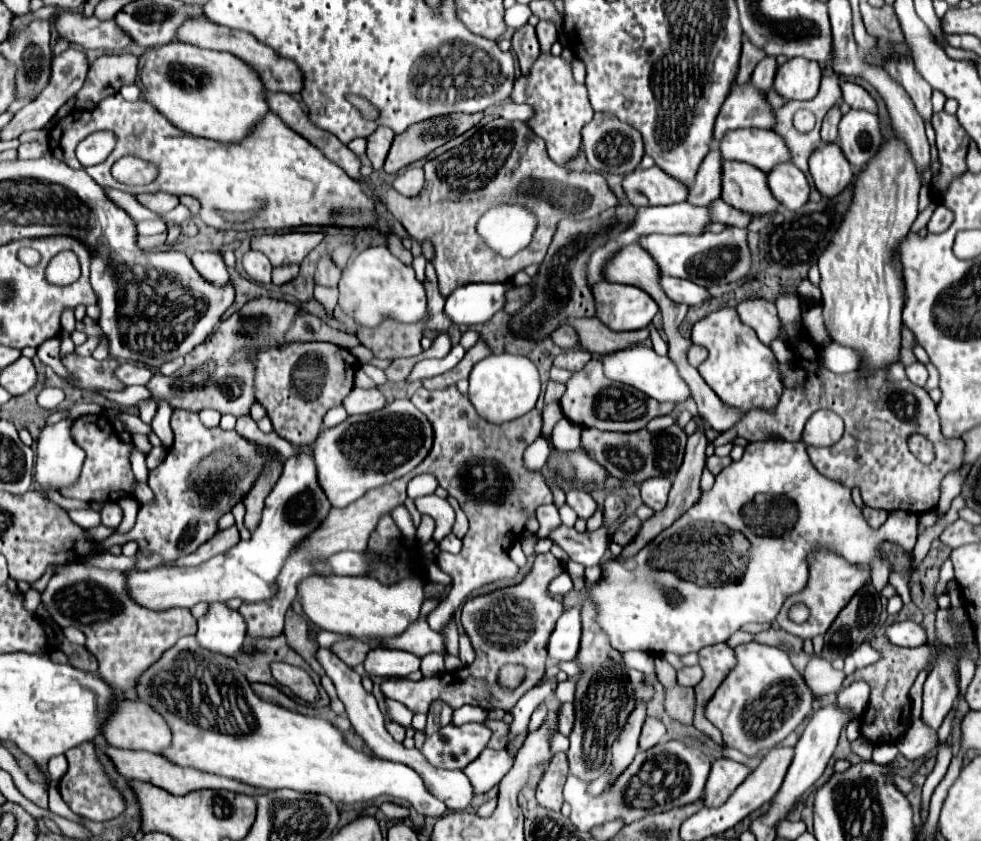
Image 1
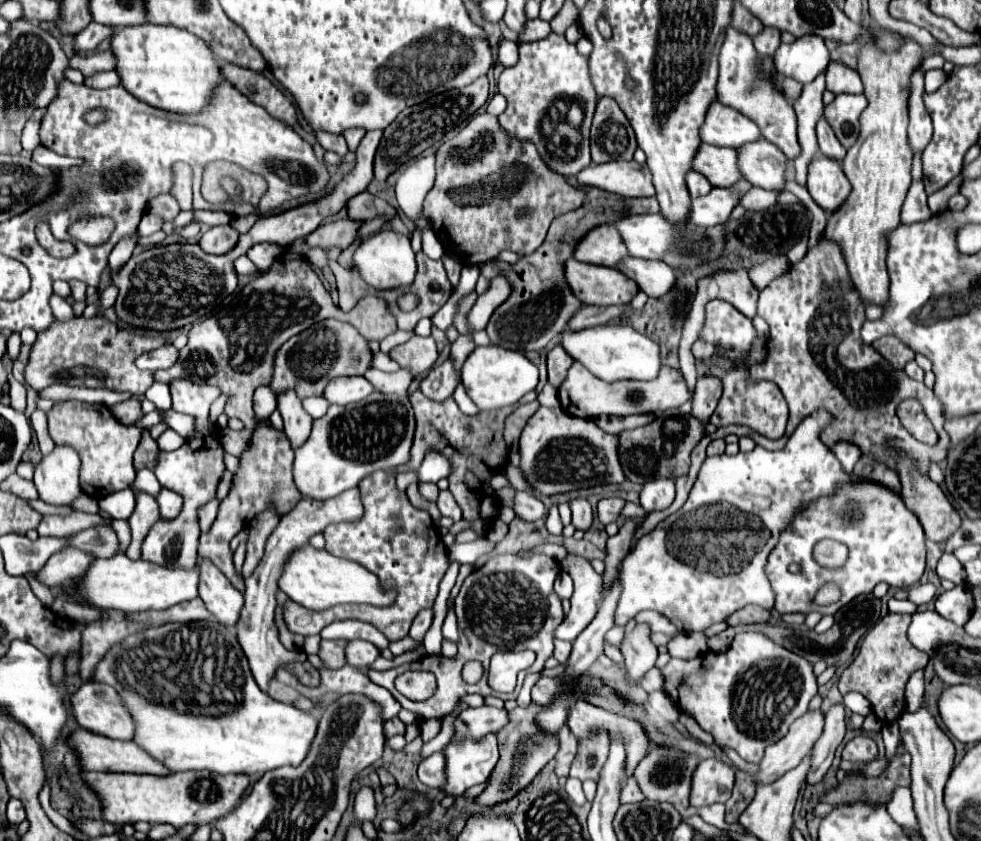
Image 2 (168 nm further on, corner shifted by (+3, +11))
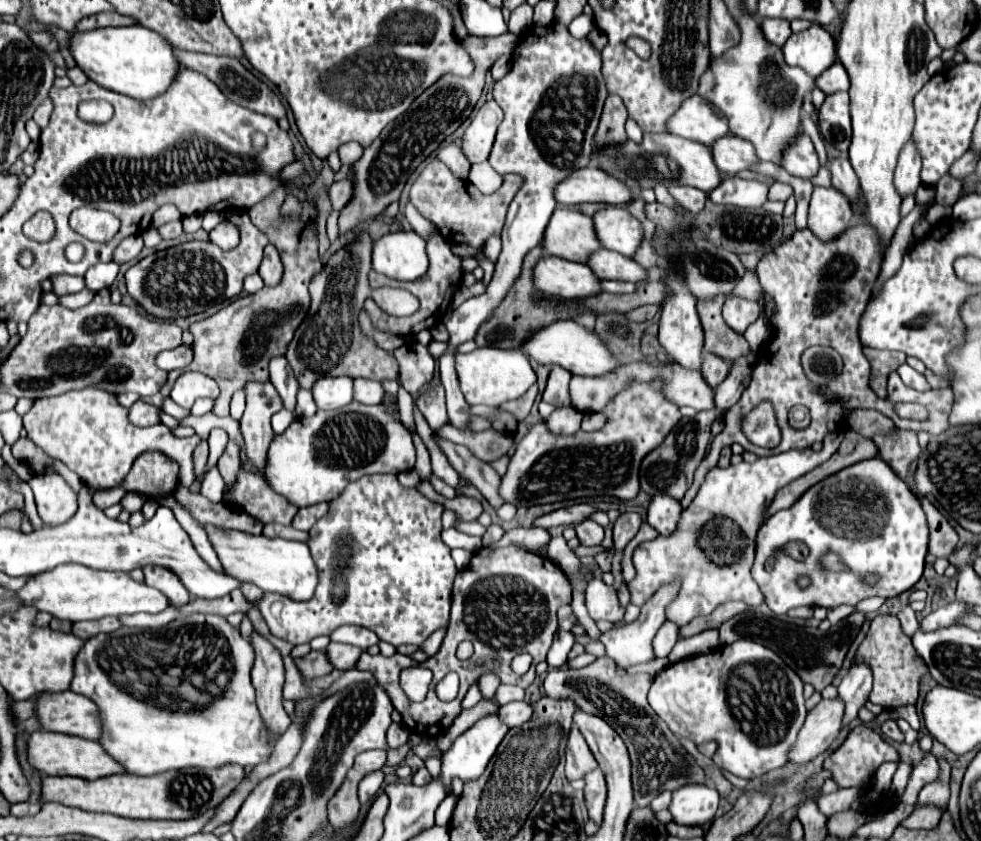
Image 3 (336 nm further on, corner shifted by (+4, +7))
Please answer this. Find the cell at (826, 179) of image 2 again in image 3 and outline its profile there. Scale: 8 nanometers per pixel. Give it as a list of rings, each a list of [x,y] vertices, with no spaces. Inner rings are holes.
[[[814,187],[810,211],[808,211],[808,229],[820,241],[834,241],[842,229],[848,229],[854,221],[850,201],[836,191],[834,187]]]

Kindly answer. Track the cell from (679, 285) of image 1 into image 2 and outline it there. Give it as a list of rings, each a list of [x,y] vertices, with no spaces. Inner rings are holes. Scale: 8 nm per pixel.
[[[627,257],[617,269],[633,279],[649,297],[663,297],[677,285],[677,273],[665,261]]]

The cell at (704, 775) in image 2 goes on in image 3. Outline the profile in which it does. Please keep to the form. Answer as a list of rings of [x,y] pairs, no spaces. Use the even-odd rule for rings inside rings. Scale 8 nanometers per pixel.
[[[686,785],[672,793],[668,811],[674,823],[704,825],[714,819],[718,801],[718,791],[712,785]]]

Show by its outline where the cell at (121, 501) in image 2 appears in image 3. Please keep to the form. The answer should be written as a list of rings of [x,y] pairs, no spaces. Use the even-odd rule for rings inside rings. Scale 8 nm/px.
[[[126,493],[126,497],[122,499],[122,505],[124,505],[126,511],[134,513],[134,511],[140,511],[140,509],[142,509],[144,501],[146,501],[146,497],[142,497],[142,495],[138,495],[138,493]]]

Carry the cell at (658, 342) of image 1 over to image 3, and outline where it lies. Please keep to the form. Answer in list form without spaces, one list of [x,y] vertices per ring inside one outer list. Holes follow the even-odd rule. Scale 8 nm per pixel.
[[[600,281],[600,287],[608,293],[632,293],[636,289],[636,285],[630,285],[628,281]]]

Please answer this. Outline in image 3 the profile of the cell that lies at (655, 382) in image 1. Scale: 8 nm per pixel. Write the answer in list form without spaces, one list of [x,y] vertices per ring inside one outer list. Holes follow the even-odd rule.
[[[554,321],[554,325],[546,325],[546,329],[538,329],[540,333],[534,335],[522,351],[528,355],[528,359],[534,359],[540,365],[558,365],[572,375],[604,375],[618,367],[618,361],[606,351],[602,341],[594,331],[588,331],[580,327],[574,321]]]

